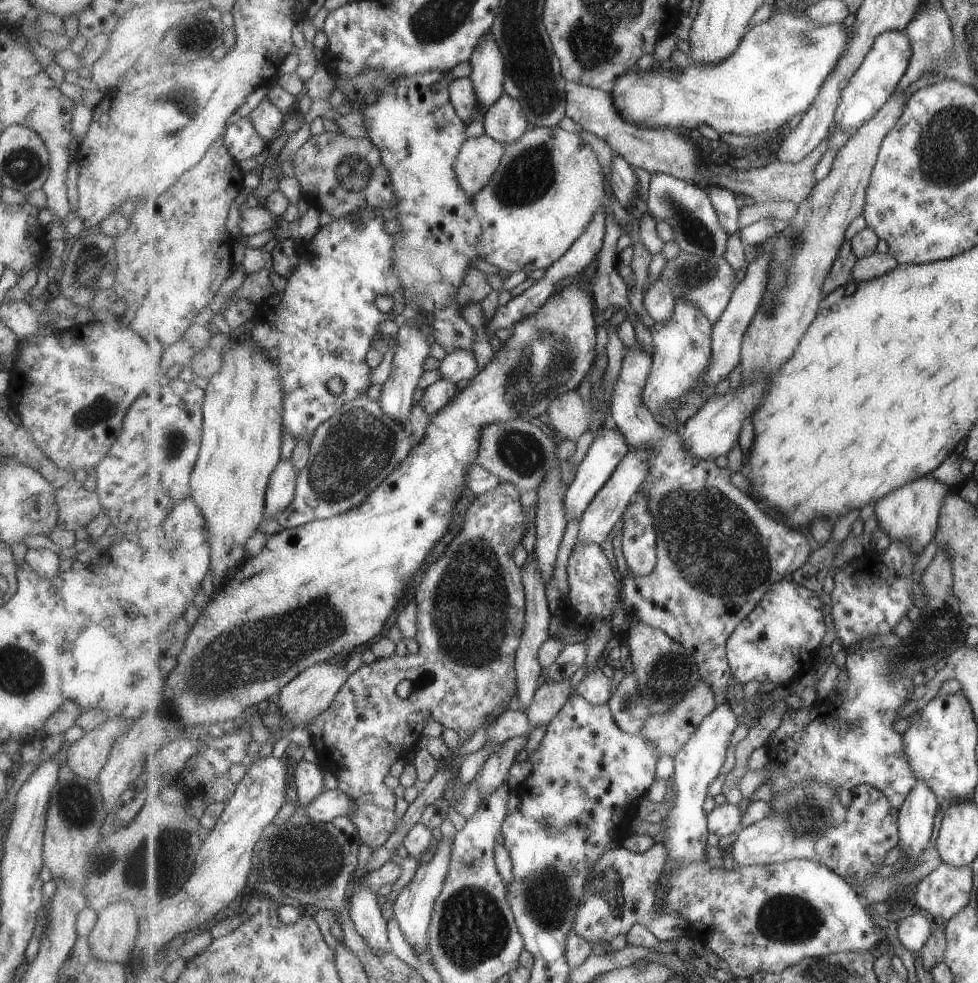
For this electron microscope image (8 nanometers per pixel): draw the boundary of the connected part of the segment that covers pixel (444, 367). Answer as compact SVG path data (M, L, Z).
M459 350L448 353L441 361L439 370L444 379L464 385L477 375L478 366L478 358L473 350Z

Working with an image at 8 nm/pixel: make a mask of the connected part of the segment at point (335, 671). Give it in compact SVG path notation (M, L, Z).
M331 660L317 663L306 668L297 678L293 679L291 684L287 684L277 696L279 697L278 705L288 723L293 723L294 728L305 727L316 716L325 712L335 697L342 690L343 685L350 678L350 672L345 670L345 665L336 664Z

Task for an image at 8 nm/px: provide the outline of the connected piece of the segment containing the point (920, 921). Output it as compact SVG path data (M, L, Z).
M912 909L898 925L901 944L911 952L919 953L931 936L932 922L927 920L927 914Z

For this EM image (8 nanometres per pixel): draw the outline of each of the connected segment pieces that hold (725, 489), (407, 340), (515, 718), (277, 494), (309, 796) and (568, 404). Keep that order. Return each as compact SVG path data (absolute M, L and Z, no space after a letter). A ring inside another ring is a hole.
M634 341L634 345L631 348L627 347L624 351L622 360L622 367L620 368L618 379L614 384L614 390L612 392L610 401L610 412L614 422L622 433L627 437L629 444L632 446L631 449L637 447L647 447L651 452L652 456L652 467L649 476L646 478L641 490L638 494L645 495L650 500L650 509L655 519L655 528L658 532L658 566L655 570L644 577L627 577L621 582L621 595L623 607L627 611L627 616L632 620L643 621L649 626L658 628L666 632L670 637L675 638L685 648L688 648L699 665L700 675L705 679L714 690L715 696L718 700L718 704L725 703L727 698L727 686L729 686L729 678L731 678L732 672L730 667L730 660L728 659L728 640L730 636L735 632L735 629L751 614L754 608L758 607L758 604L762 602L763 597L770 591L770 588L783 580L802 566L805 566L809 562L810 556L812 555L811 544L807 540L807 535L803 531L797 529L790 529L787 525L777 522L771 518L768 512L765 512L754 498L747 494L745 491L739 490L731 478L729 478L729 469L722 469L716 461L699 460L686 451L683 446L680 435L675 431L671 431L667 426L663 424L657 424L657 420L653 420L653 414L651 409L643 402L643 391L646 388L647 379L650 378L651 367L653 366L654 355L647 352L639 342Z
M407 325L399 328L396 342L397 350L391 362L392 370L388 379L383 384L379 402L388 415L391 415L395 420L401 421L404 426L408 426L412 408L416 404L415 400L413 400L413 394L415 394L415 388L418 387L419 381L423 376L423 364L425 364L427 356L430 356L432 345L429 345L427 336L419 328L411 328L411 326Z
M507 710L488 728L487 745L504 742L532 731L528 711Z
M292 458L281 459L270 478L266 494L266 518L270 521L285 512L293 502L296 493L298 468Z
M305 759L296 764L292 773L292 790L296 802L301 806L308 805L325 789L323 788L324 768L320 764L312 764Z
M573 389L554 400L548 408L547 415L554 430L577 442L590 430L592 413L591 406L585 405L577 390Z

